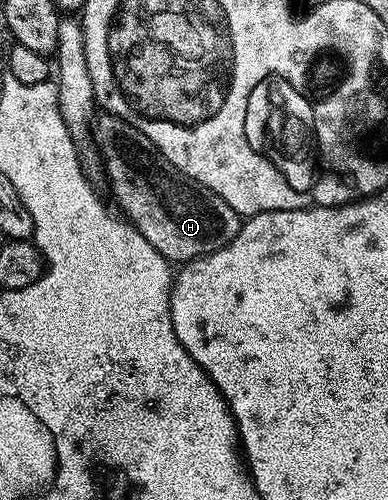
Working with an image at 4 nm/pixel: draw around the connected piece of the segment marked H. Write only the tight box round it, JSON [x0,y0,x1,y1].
[93,114,241,266]

